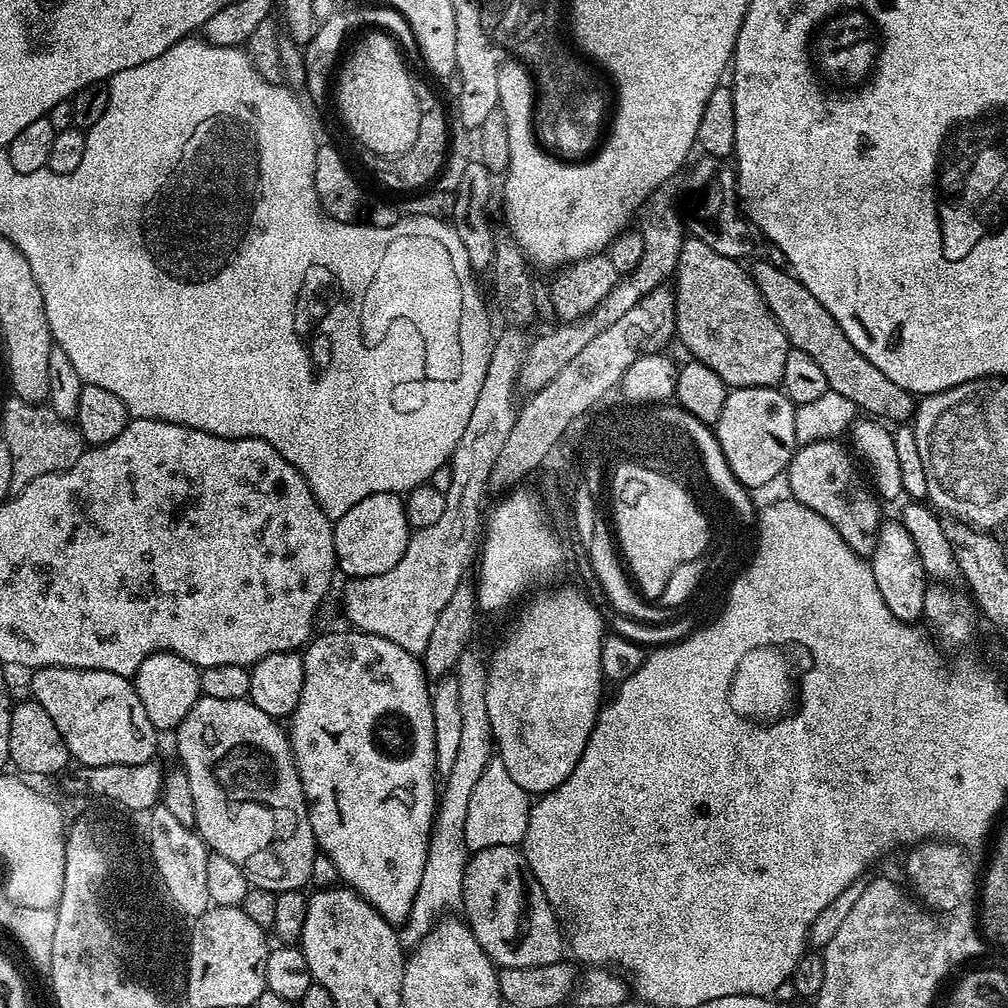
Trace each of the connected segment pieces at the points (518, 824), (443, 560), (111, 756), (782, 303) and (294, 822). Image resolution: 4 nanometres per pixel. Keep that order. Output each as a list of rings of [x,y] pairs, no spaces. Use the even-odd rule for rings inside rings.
[[[498,756],[491,758],[482,778],[470,794],[469,809],[466,810],[465,837],[469,851],[480,852],[492,846],[519,845],[529,824],[532,805],[529,793],[522,790],[506,771],[505,763]]]
[[[504,330],[495,337],[490,354],[490,366],[486,366],[486,378],[482,381],[482,391],[478,394],[478,402],[474,402],[474,411],[470,413],[470,422],[466,422],[466,431],[462,438],[458,438],[458,446],[454,450],[450,461],[452,473],[448,476],[448,488],[443,489],[446,498],[446,511],[442,518],[434,522],[434,526],[417,528],[409,535],[406,554],[402,554],[402,562],[394,566],[394,570],[386,570],[386,574],[377,576],[358,576],[347,581],[344,588],[344,616],[349,620],[353,629],[366,634],[378,634],[378,638],[390,638],[394,646],[402,646],[402,650],[423,654],[430,634],[437,623],[438,614],[446,607],[446,602],[453,597],[461,579],[468,572],[468,563],[473,563],[474,553],[478,548],[478,537],[482,532],[482,517],[486,512],[484,499],[490,496],[488,479],[494,468],[495,459],[510,430],[515,424],[518,409],[518,370],[522,366],[524,356],[530,345],[529,337],[524,337],[523,331]]]
[[[37,668],[31,673],[31,676],[31,699],[36,700],[38,706],[42,706],[42,710],[46,710],[46,714],[50,714],[51,720],[54,721],[54,726],[58,726],[58,734],[62,734],[62,742],[66,742],[69,757],[77,765],[86,768],[93,768],[94,766],[138,766],[139,764],[149,763],[155,757],[152,755],[156,752],[158,733],[155,726],[150,722],[149,716],[146,715],[146,709],[142,707],[142,698],[138,698],[135,683],[129,677],[119,676],[106,670],[82,670],[81,668]]]
[[[760,260],[750,268],[750,275],[778,326],[782,326],[789,345],[810,354],[826,377],[828,390],[842,394],[842,398],[850,398],[861,413],[884,422],[911,421],[914,416],[913,393],[902,390],[902,386],[894,386],[894,382],[890,382],[890,378],[886,378],[886,374],[882,374],[874,362],[858,354],[850,338],[842,334],[842,326],[834,322],[830,310],[826,310],[826,306],[822,306],[822,302],[818,302],[818,298],[814,298],[814,294],[810,294],[810,290],[806,290],[804,283],[796,279],[791,271],[781,268],[768,260]]]
[[[201,695],[190,714],[186,714],[174,730],[174,737],[179,763],[186,770],[186,778],[190,778],[190,791],[194,794],[195,829],[204,843],[212,852],[222,854],[222,858],[230,858],[230,862],[246,874],[251,887],[279,894],[305,887],[303,884],[312,876],[318,849],[292,744],[287,731],[276,724],[279,723],[274,717],[258,710],[247,698],[235,700]]]

